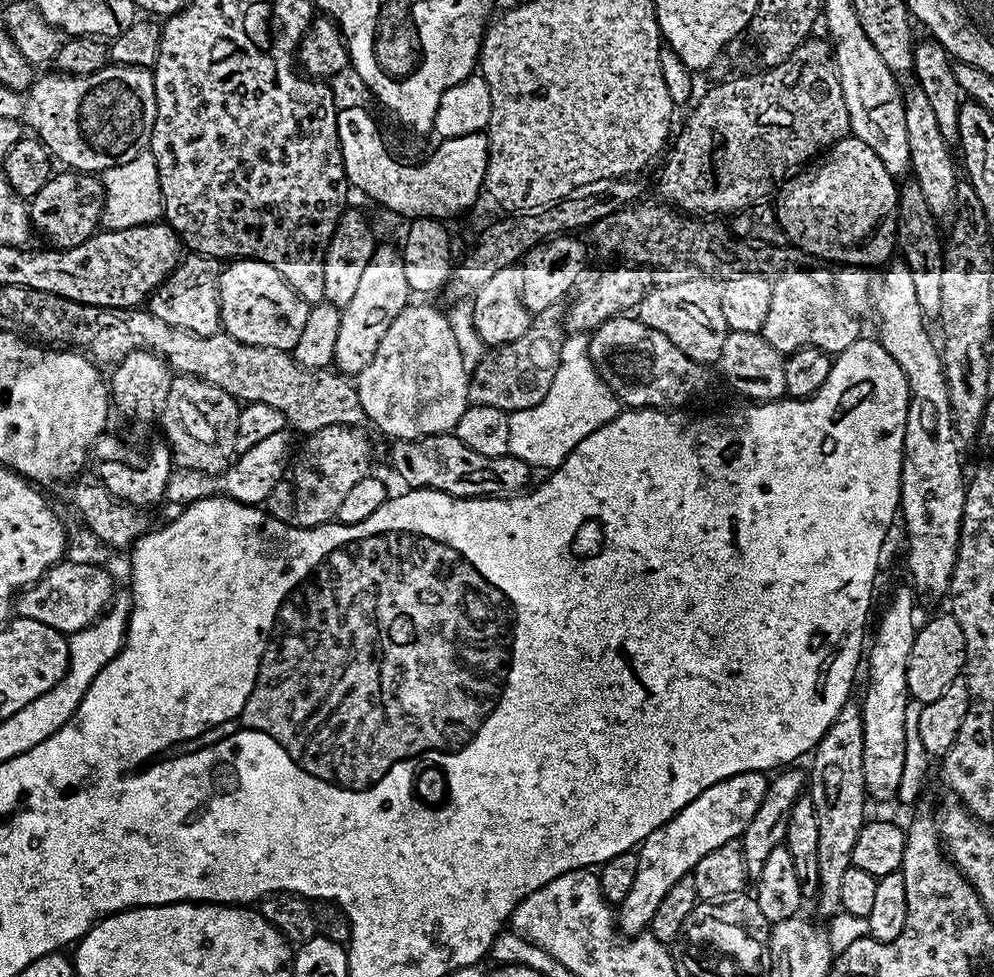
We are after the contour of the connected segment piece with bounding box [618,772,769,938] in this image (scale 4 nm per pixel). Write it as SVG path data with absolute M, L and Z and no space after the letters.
M763 772L734 774L729 780L702 790L694 802L648 835L638 848L638 874L634 877L634 886L630 886L630 894L626 894L618 906L618 928L625 937L639 936L651 925L654 910L658 910L662 898L666 898L670 886L674 886L678 878L689 875L710 850L718 850L718 846L744 835L758 806L762 806L762 798L766 798L768 782L769 777Z

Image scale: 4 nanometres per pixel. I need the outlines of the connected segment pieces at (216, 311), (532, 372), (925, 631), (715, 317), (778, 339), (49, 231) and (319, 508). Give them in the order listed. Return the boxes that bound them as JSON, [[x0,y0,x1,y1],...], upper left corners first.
[[146,254,222,336],[468,311,566,414],[906,614,966,706],[638,280,730,366],[762,272,861,354],[30,170,104,250],[290,424,369,528]]

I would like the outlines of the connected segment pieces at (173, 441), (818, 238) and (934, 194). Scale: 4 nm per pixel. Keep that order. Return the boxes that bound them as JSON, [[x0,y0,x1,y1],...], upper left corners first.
[[158,375,241,478],[774,134,897,265],[904,86,958,218]]

